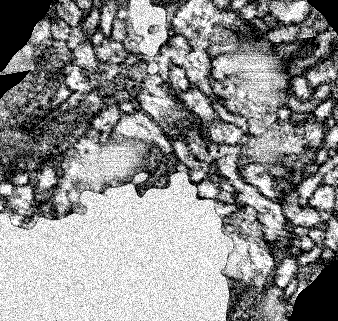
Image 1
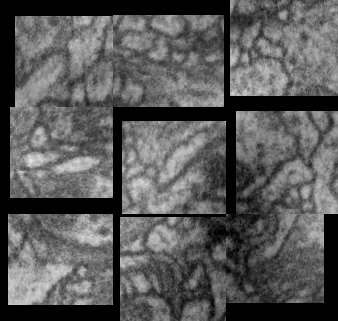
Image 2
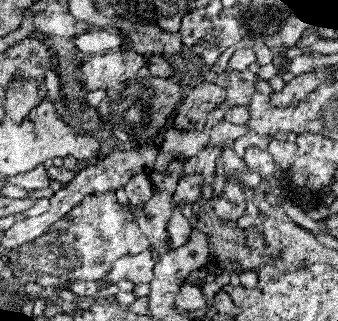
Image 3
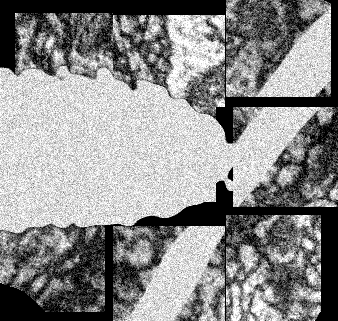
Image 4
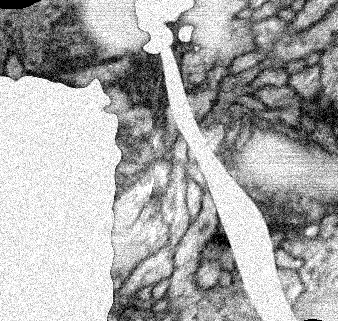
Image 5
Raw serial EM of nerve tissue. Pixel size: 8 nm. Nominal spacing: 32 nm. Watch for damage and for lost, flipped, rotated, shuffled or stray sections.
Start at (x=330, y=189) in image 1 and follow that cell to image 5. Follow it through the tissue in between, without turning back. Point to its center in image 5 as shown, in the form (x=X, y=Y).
(x=208, y=273)

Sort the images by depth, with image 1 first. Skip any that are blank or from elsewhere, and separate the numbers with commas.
1, 4, 3, 5, 2

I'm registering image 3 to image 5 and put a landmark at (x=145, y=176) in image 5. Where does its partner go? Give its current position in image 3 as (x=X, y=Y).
(x=137, y=148)

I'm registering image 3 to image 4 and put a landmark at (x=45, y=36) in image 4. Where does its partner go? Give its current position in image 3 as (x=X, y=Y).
(x=71, y=305)

